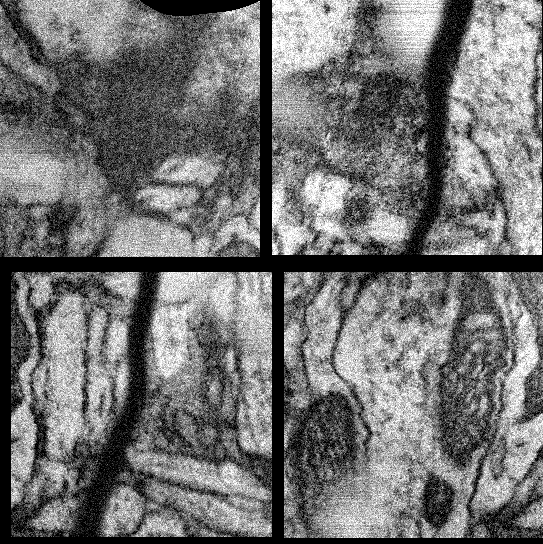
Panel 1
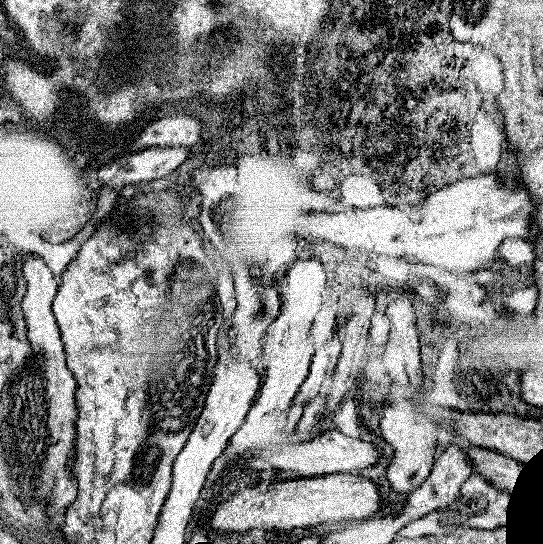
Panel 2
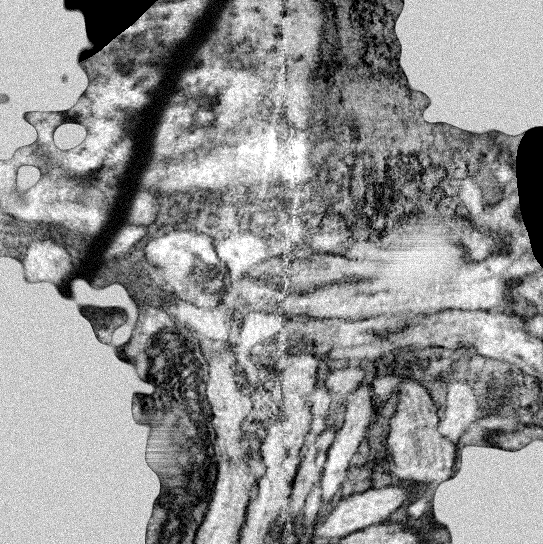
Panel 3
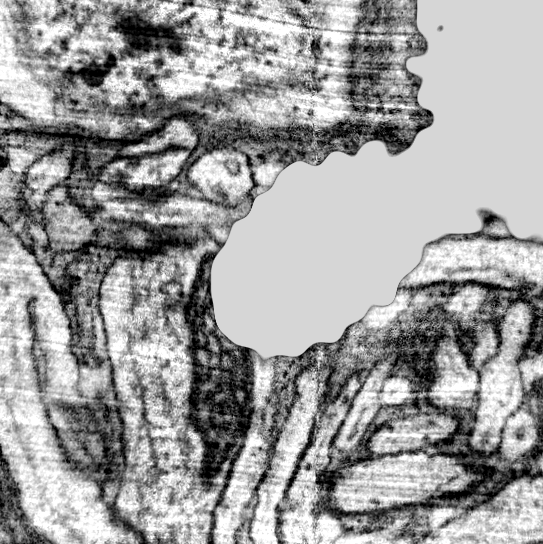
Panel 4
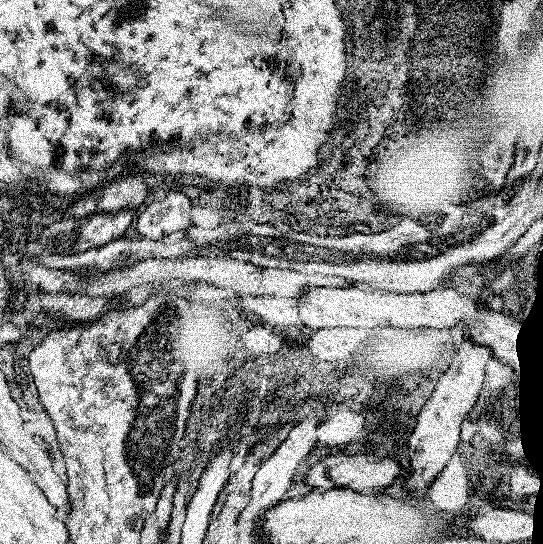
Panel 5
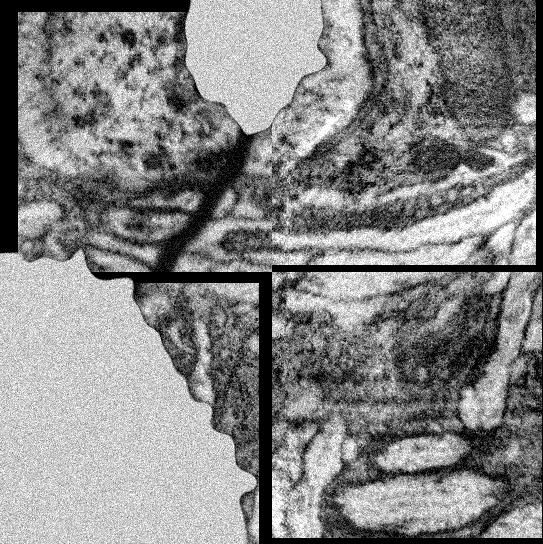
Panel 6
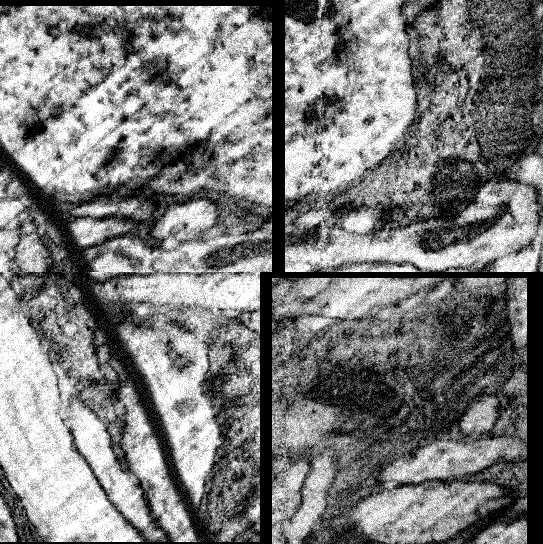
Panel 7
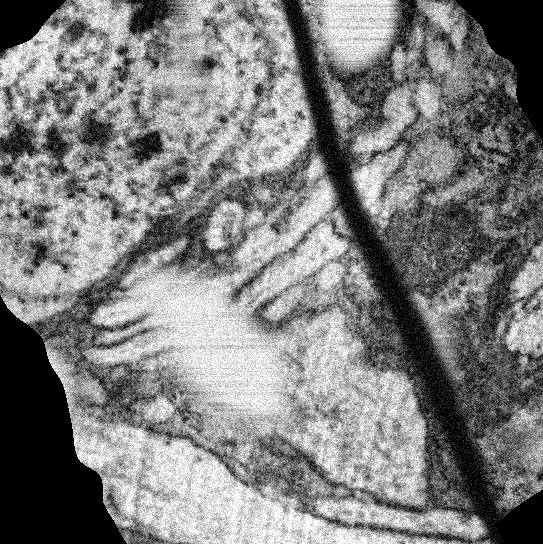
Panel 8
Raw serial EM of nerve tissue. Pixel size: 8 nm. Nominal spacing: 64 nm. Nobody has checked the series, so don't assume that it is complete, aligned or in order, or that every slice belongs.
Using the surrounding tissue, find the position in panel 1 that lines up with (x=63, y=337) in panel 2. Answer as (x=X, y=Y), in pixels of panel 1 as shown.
(x=353, y=391)

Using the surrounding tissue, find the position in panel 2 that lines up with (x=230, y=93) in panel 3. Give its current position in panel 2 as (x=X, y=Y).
(x=249, y=35)

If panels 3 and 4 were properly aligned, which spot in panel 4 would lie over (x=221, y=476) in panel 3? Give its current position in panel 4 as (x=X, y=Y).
(x=255, y=407)

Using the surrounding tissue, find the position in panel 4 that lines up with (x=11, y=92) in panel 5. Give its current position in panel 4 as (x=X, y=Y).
(x=50, y=61)

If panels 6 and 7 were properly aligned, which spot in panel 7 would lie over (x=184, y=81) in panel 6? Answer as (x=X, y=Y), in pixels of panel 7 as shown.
(x=151, y=78)

